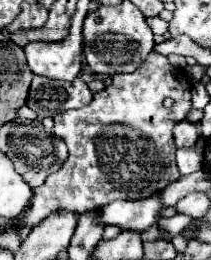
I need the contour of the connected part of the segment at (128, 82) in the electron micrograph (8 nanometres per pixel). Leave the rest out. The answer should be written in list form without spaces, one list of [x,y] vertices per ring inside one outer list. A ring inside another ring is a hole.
[[[150,53],[134,73],[122,73],[118,77],[112,77],[112,85],[98,91],[90,105],[82,109],[64,111],[58,117],[54,117],[54,135],[65,142],[69,155],[62,163],[60,171],[46,177],[44,185],[34,189],[30,213],[20,223],[16,223],[16,227],[20,227],[20,239],[26,239],[26,235],[30,233],[30,229],[26,227],[38,225],[38,221],[48,217],[52,211],[68,209],[74,213],[84,213],[100,209],[102,205],[108,205],[116,199],[142,199],[154,191],[162,191],[168,183],[176,181],[180,173],[174,159],[176,147],[172,139],[172,127],[174,123],[182,121],[190,111],[190,91],[192,85],[186,73],[170,65],[166,57]],[[166,97],[174,99],[172,107],[162,105]]]

